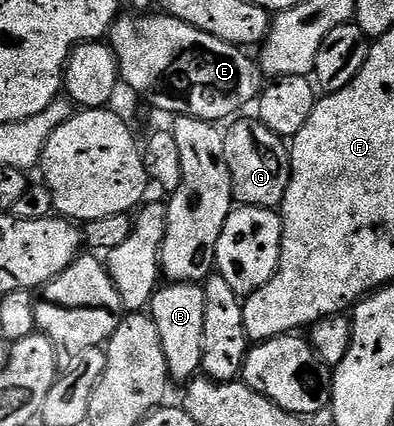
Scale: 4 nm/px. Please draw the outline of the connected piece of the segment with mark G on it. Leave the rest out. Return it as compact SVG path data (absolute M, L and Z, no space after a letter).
M258 117L243 118L236 118L223 136L225 165L229 165L234 198L248 207L278 208L285 197L291 176L288 144L284 136L273 133L273 129L269 129Z

